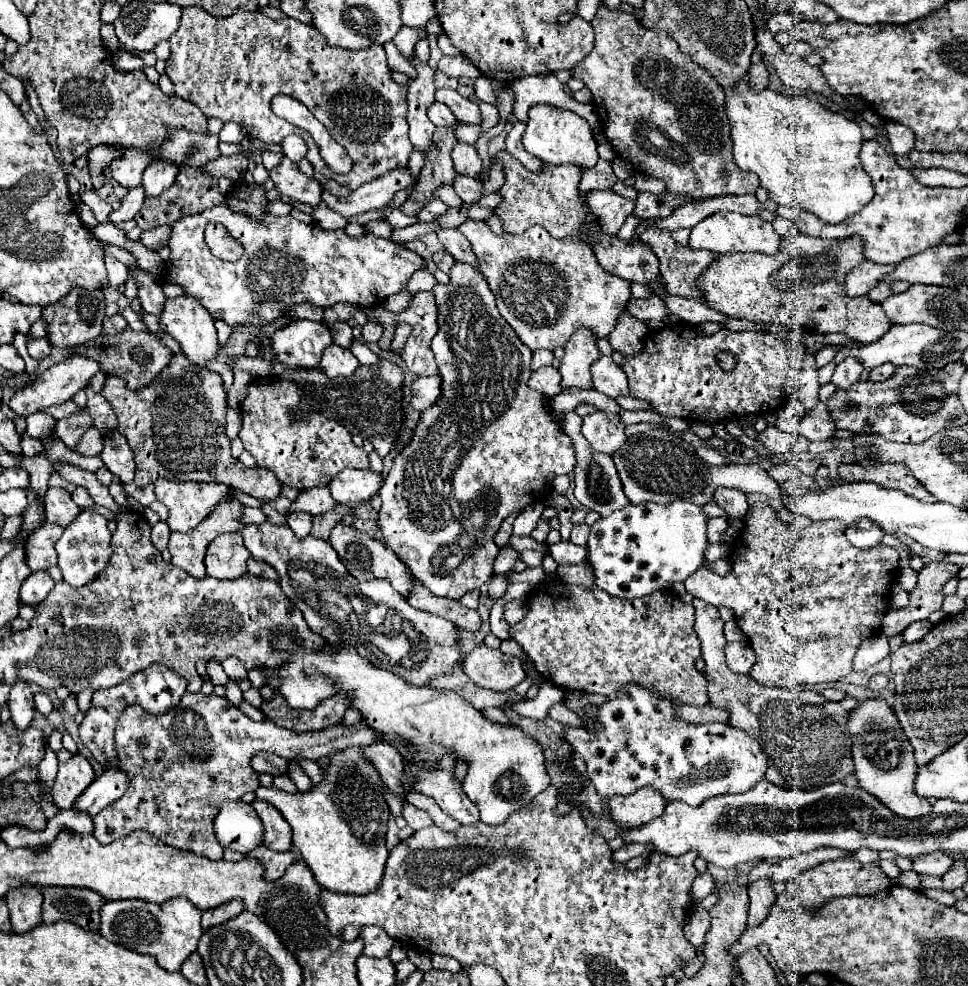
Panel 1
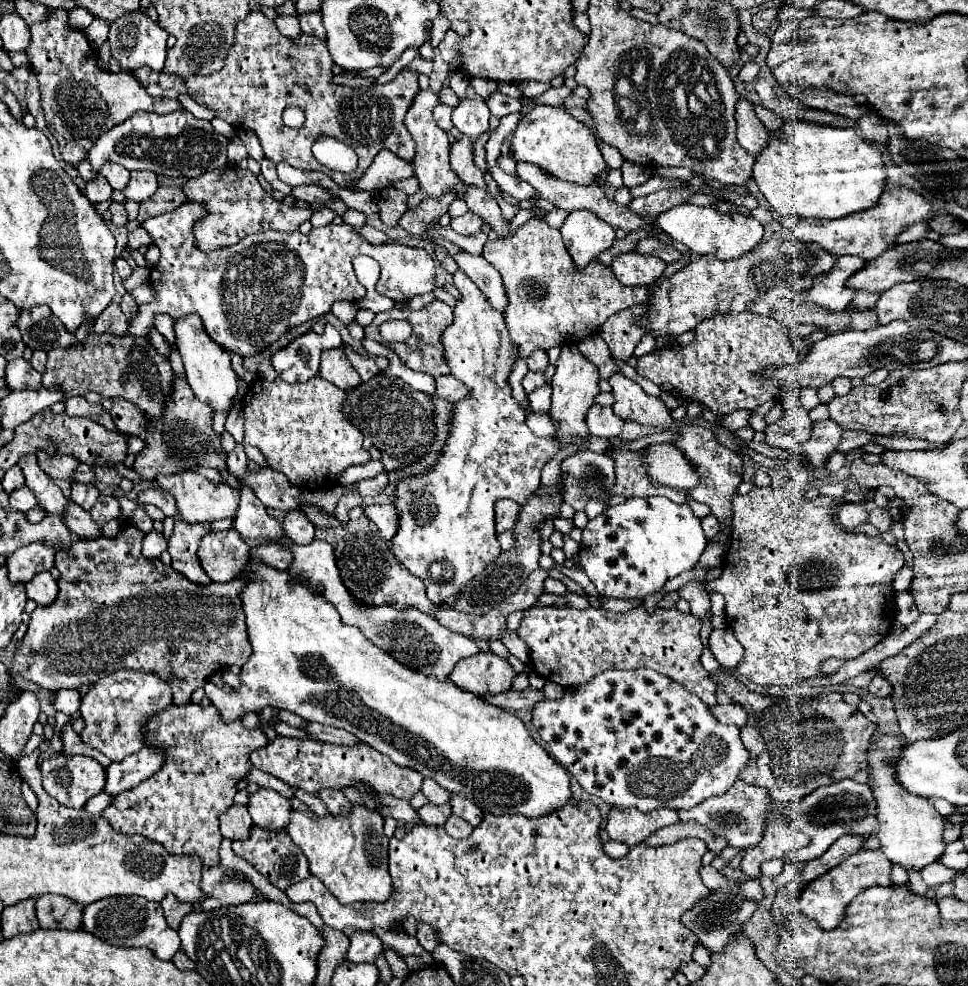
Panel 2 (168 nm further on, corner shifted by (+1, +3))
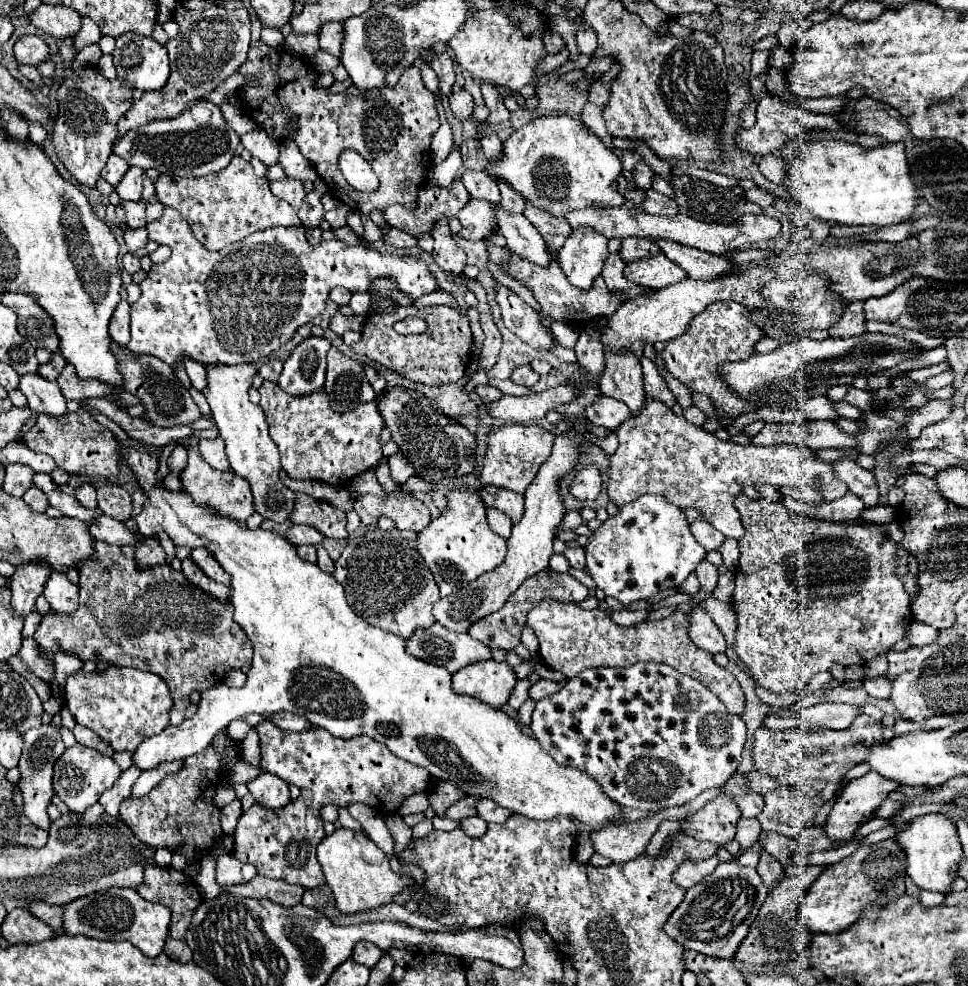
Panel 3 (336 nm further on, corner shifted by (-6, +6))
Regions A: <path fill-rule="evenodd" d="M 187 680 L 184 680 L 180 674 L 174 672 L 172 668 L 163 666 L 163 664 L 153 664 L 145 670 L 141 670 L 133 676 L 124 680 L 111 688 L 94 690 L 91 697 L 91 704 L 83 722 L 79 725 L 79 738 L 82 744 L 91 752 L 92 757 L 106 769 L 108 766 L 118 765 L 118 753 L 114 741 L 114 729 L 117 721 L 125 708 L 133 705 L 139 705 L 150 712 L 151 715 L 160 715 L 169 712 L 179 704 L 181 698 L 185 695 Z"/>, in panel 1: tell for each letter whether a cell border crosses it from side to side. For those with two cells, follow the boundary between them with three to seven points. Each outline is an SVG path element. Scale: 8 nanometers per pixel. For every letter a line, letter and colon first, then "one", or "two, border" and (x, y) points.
A: one

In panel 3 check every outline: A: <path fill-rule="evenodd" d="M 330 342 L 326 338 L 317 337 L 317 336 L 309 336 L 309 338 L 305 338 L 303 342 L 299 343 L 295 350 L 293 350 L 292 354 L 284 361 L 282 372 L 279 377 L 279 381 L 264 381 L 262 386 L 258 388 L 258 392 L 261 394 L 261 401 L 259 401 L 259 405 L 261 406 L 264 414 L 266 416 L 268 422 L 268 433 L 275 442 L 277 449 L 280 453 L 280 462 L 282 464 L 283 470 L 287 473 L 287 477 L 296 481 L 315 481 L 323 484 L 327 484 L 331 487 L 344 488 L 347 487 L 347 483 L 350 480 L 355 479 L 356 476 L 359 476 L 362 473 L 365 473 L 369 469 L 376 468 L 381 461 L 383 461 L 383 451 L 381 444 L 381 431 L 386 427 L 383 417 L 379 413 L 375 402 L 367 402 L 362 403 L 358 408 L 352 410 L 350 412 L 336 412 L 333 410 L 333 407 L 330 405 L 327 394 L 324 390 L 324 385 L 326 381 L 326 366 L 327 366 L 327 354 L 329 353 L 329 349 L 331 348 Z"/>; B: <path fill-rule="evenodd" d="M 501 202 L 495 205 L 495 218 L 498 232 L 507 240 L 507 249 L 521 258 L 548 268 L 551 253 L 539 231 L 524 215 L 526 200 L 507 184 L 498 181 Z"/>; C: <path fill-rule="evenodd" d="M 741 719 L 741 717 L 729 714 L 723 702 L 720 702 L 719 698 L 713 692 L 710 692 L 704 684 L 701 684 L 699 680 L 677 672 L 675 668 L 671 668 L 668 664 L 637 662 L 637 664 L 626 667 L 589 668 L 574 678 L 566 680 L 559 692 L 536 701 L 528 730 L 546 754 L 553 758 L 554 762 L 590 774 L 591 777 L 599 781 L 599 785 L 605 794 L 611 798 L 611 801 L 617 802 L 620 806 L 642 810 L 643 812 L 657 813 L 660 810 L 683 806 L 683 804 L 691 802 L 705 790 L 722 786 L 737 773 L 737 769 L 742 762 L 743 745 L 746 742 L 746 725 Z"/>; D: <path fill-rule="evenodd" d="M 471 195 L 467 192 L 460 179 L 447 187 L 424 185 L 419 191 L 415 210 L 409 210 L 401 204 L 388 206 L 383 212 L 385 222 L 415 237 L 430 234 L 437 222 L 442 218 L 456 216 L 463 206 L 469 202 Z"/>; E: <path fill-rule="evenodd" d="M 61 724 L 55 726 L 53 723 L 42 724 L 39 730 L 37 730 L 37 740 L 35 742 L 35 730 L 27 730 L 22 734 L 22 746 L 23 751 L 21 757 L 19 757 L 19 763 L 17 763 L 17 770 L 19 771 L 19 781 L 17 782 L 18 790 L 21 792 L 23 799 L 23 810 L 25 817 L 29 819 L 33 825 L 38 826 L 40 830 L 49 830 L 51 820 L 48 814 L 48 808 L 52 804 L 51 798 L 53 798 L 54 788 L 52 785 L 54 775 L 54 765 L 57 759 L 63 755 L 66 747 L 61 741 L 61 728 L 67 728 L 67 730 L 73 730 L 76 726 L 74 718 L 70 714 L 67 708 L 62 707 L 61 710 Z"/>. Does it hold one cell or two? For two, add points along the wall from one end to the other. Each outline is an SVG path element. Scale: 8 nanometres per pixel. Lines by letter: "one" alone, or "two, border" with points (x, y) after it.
A: two, border (276, 382), (285, 392), (293, 396), (302, 396), (313, 393), (321, 388), (323, 389)
B: two, border (497, 205), (507, 211), (523, 214)
C: one
D: one
E: one

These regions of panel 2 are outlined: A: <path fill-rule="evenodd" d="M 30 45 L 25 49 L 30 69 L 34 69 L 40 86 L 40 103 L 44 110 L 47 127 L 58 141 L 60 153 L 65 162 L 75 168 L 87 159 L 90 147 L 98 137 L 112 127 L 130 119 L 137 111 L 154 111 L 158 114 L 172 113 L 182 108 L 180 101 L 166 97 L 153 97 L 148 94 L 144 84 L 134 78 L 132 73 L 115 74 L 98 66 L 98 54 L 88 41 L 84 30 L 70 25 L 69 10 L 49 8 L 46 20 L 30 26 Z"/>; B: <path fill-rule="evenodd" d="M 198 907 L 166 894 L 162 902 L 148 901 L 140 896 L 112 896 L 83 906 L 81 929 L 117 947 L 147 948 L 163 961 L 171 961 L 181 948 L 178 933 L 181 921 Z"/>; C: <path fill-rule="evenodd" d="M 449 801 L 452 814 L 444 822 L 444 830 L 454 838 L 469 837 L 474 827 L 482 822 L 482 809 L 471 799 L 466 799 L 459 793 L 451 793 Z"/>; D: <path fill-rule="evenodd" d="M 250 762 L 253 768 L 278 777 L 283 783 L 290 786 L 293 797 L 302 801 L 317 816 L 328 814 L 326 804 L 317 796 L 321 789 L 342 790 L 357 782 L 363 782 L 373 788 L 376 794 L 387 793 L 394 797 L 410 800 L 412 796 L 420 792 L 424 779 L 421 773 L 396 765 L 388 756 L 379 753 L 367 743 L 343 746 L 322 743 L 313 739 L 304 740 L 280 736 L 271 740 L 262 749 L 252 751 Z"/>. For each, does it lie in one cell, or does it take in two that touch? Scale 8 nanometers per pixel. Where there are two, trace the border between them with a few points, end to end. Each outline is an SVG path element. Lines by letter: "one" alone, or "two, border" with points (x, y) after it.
A: one
B: two, border (161, 902), (160, 906), (165, 922), (177, 930)
C: two, border (452, 814), (463, 818), (473, 827)
D: two, border (290, 786), (299, 787), (304, 791), (316, 794)

